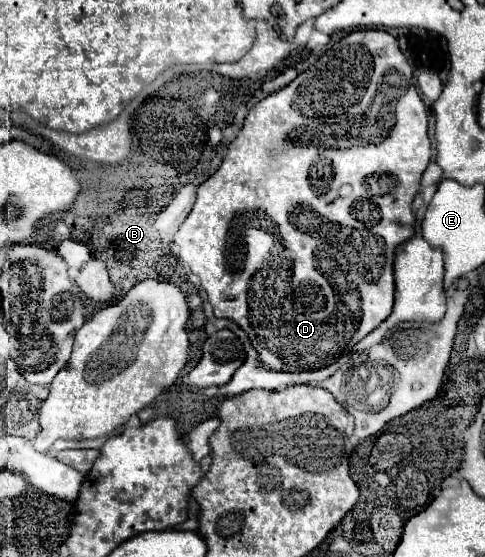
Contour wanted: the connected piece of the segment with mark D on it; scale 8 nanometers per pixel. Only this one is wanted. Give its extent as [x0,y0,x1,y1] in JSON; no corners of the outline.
[175,29,431,371]

